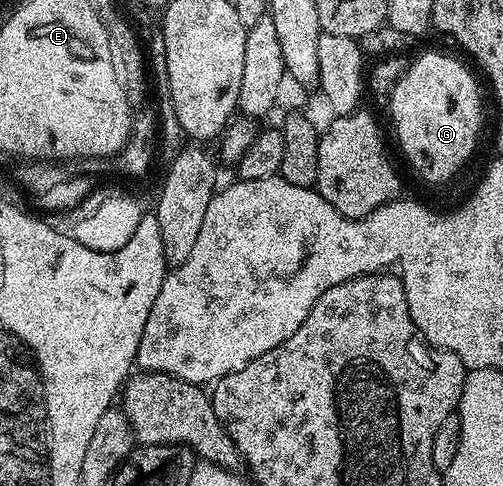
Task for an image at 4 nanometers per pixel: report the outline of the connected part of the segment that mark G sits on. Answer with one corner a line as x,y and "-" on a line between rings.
423,53
416,61
412,60
392,85
389,104
399,149
429,184
439,185
449,180
474,155
479,132
483,129
483,101
479,98
479,85
474,75
457,58
446,57
443,53

